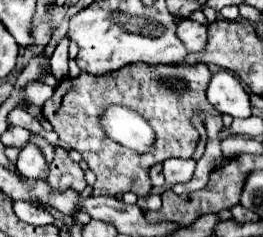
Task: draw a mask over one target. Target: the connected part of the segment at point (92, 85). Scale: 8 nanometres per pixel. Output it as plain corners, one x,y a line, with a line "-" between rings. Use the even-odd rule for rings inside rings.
128,65
118,71
118,75
94,77
88,73
80,73
74,79
64,79
58,83
54,97
44,105
44,117
52,123
60,141
68,143
76,149
88,167
96,173
96,183
92,195
118,195
132,191
138,197
150,193
148,169
154,163
166,161
170,157
190,159
196,149
198,131
192,127
190,117
196,111
204,111
202,115
220,115
208,101
206,89
210,81
210,71
206,65
-
112,103
124,103
144,115
152,129
156,131
156,147
148,155
136,155
126,147
110,143
110,139
100,131
98,115
104,107

